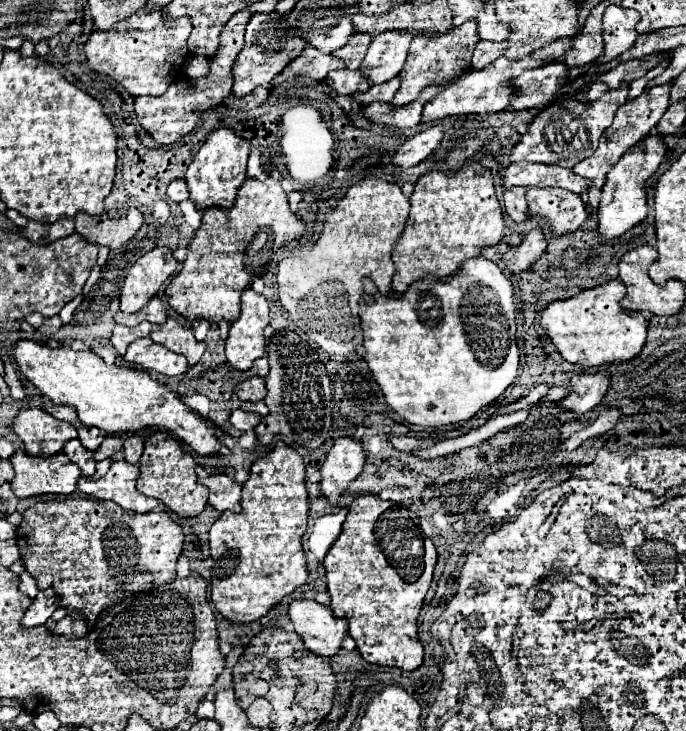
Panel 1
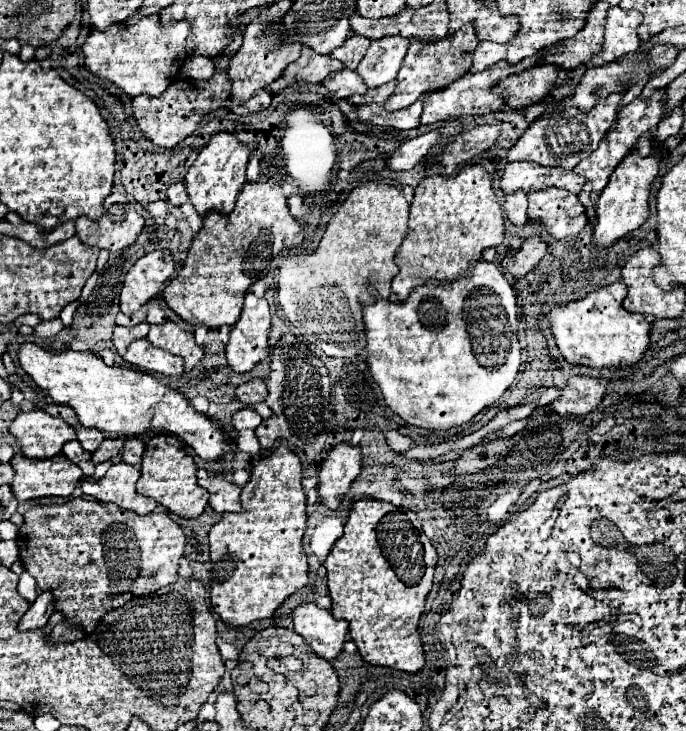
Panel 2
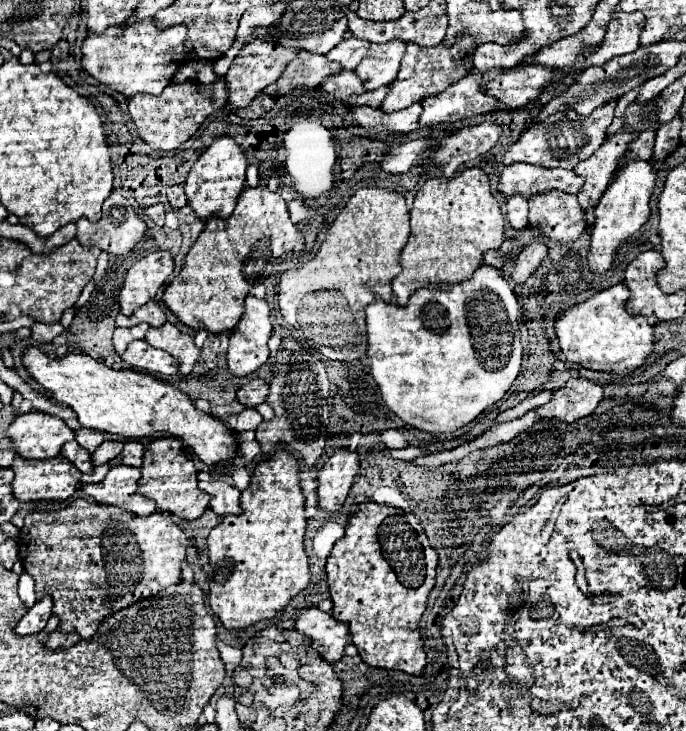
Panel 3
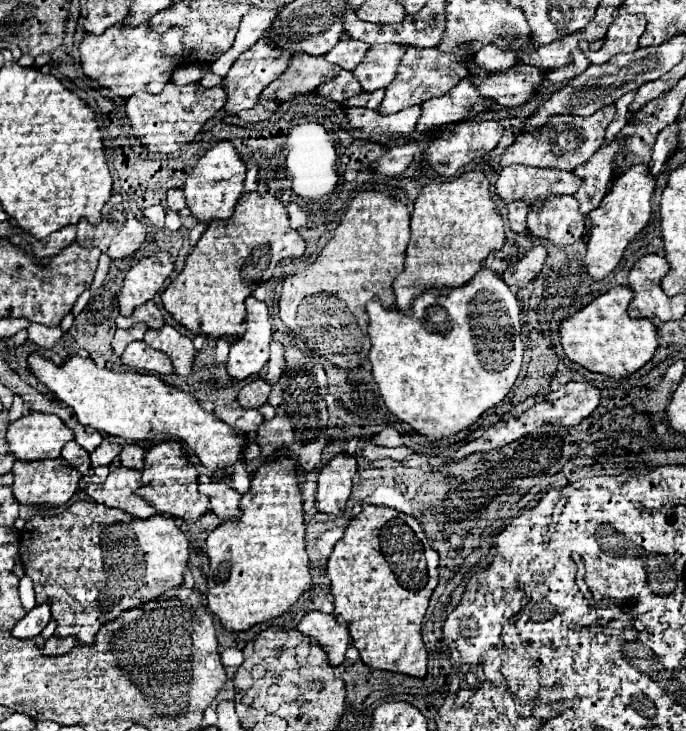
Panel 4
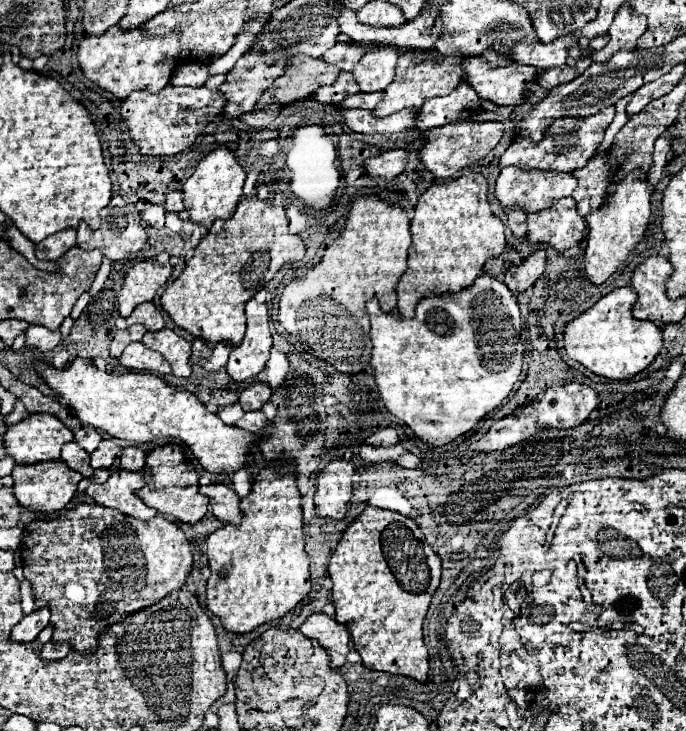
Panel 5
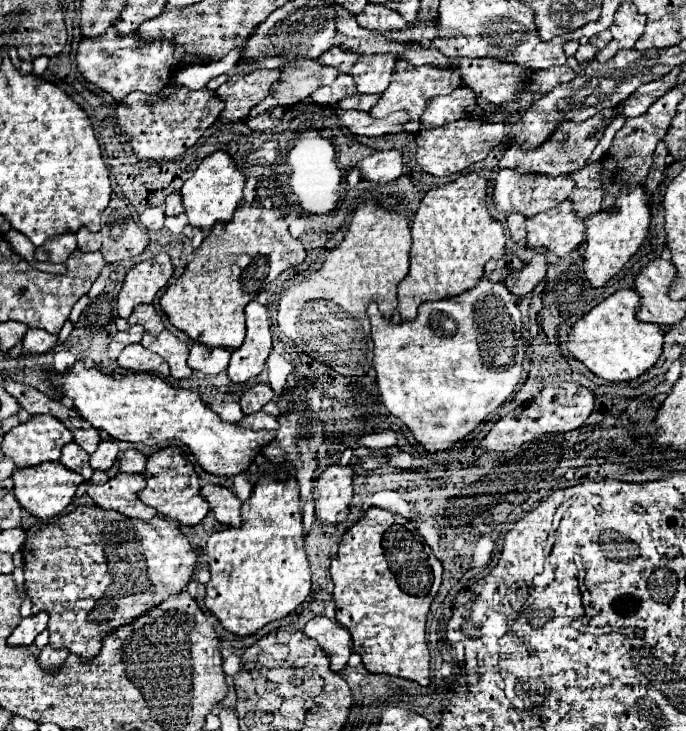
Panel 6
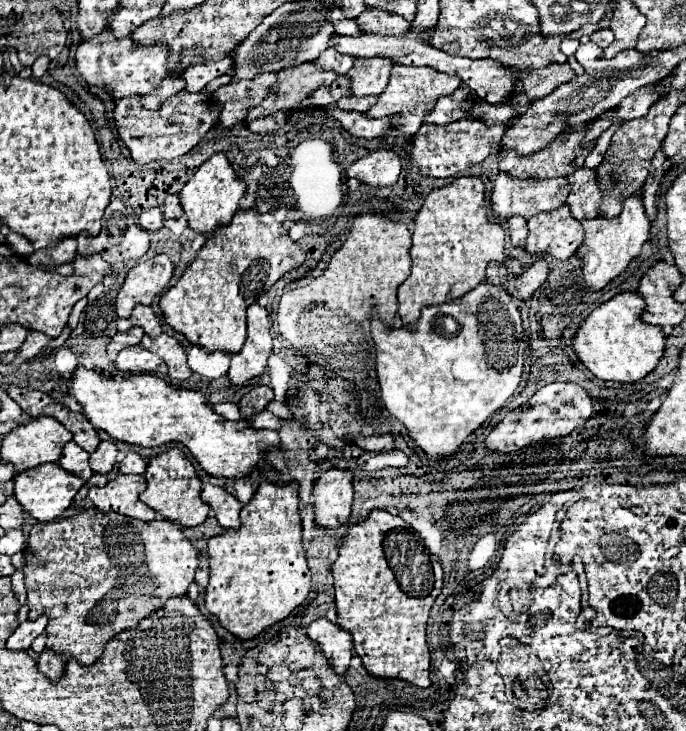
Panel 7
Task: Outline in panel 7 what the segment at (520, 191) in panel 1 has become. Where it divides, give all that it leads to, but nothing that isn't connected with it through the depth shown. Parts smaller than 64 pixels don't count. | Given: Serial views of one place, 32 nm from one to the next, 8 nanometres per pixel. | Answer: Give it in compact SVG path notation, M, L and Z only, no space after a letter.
M514 216L512 220L506 222L508 230L510 230L510 240L512 240L512 246L516 248L524 248L524 240L528 236L528 228L526 228L526 222L520 220L520 216Z

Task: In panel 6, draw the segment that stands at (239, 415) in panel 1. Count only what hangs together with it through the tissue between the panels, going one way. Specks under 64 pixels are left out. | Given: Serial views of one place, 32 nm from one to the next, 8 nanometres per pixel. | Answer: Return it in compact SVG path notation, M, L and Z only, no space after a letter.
M258 412L258 414L252 414L252 416L244 416L240 422L238 422L242 428L250 428L250 430L276 430L278 428L278 420L266 412Z

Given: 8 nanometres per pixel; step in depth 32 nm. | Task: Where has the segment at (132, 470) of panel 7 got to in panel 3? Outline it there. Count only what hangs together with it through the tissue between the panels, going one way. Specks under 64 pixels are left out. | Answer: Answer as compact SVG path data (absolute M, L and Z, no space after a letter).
M132 440L132 442L126 442L124 444L124 450L122 450L122 464L126 464L126 466L134 466L134 468L138 468L138 466L142 466L142 454L144 454L144 446L140 444L140 442L136 442L136 440Z

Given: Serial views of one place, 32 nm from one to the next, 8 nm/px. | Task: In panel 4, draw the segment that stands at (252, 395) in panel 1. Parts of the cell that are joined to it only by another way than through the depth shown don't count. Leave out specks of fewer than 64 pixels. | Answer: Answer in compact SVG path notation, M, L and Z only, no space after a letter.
M252 380L248 382L240 394L238 394L238 402L244 410L250 410L250 408L260 408L266 400L268 400L268 394L270 394L270 384L264 382L264 380Z

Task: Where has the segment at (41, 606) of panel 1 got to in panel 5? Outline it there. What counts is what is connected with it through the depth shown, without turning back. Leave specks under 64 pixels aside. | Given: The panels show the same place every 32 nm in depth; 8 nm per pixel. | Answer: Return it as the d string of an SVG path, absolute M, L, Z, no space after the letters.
M36 610L30 616L24 616L22 622L18 622L12 630L12 642L32 642L46 626L48 626L50 614L46 610Z

